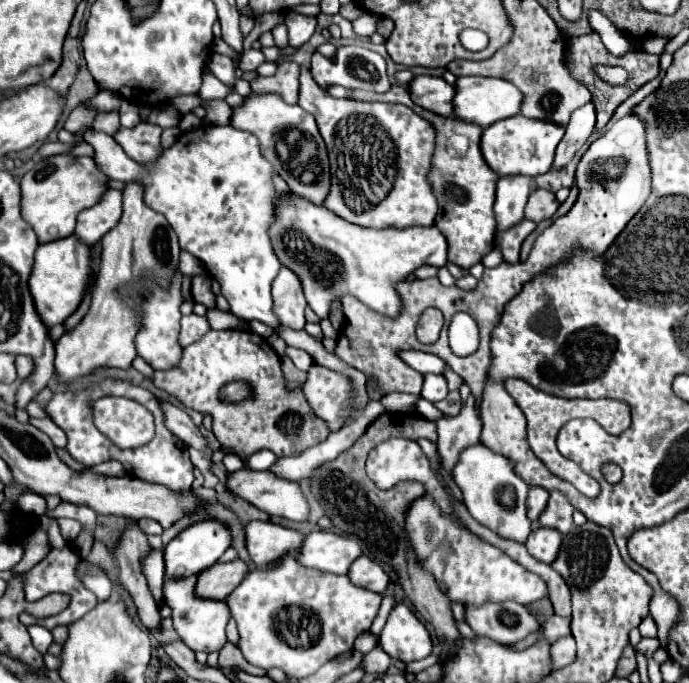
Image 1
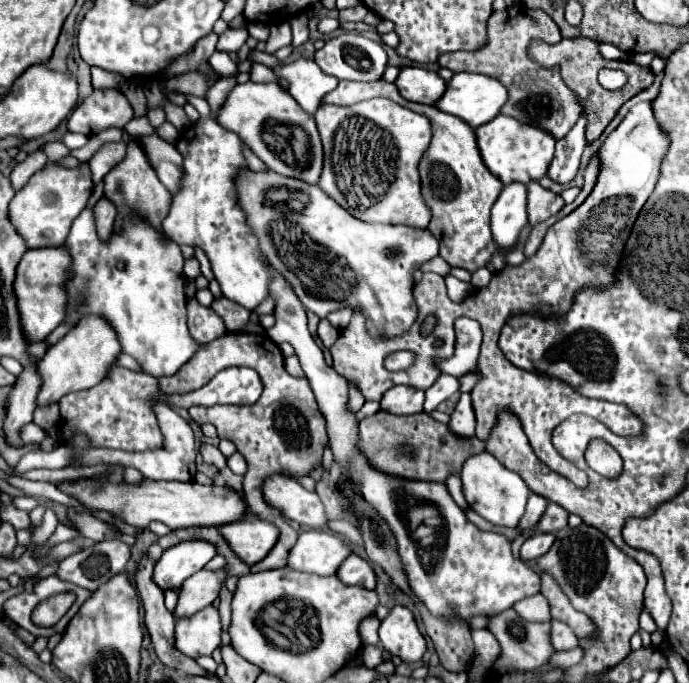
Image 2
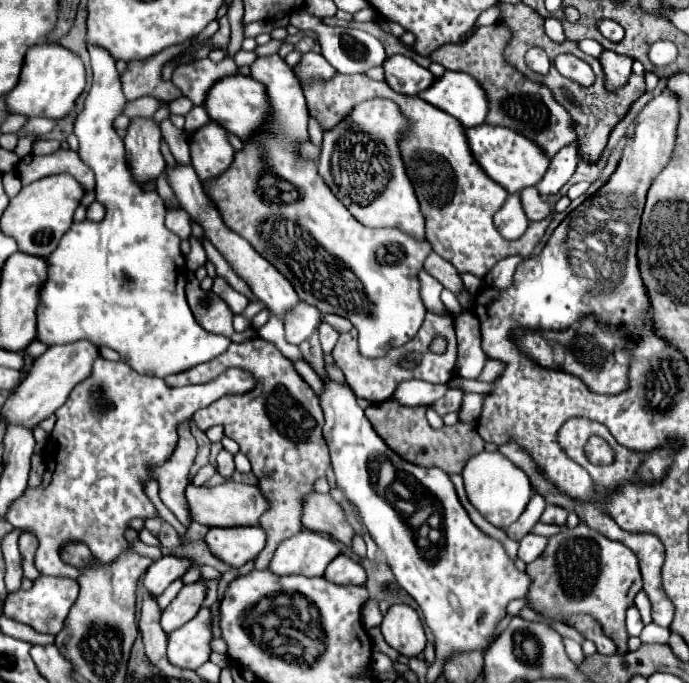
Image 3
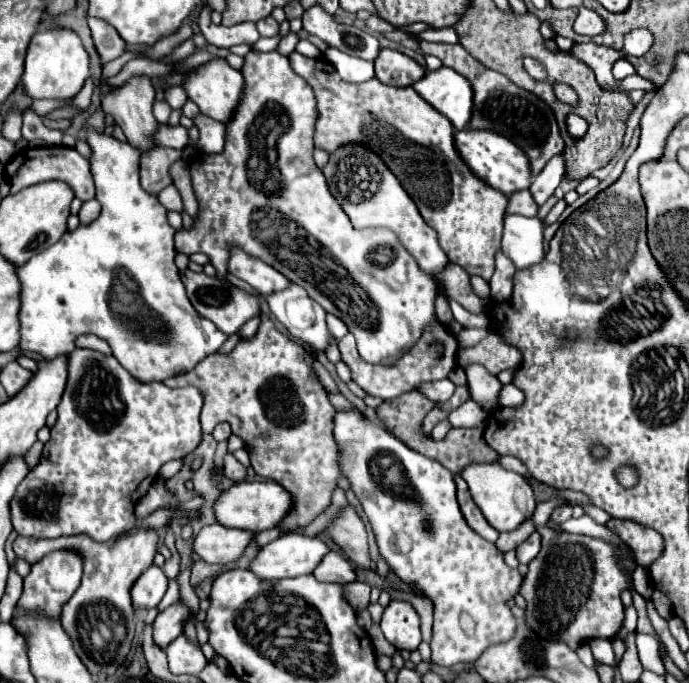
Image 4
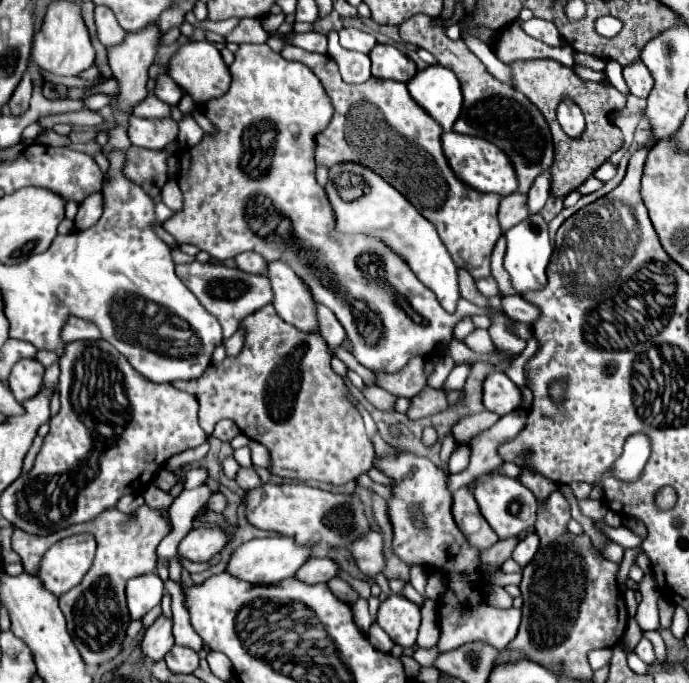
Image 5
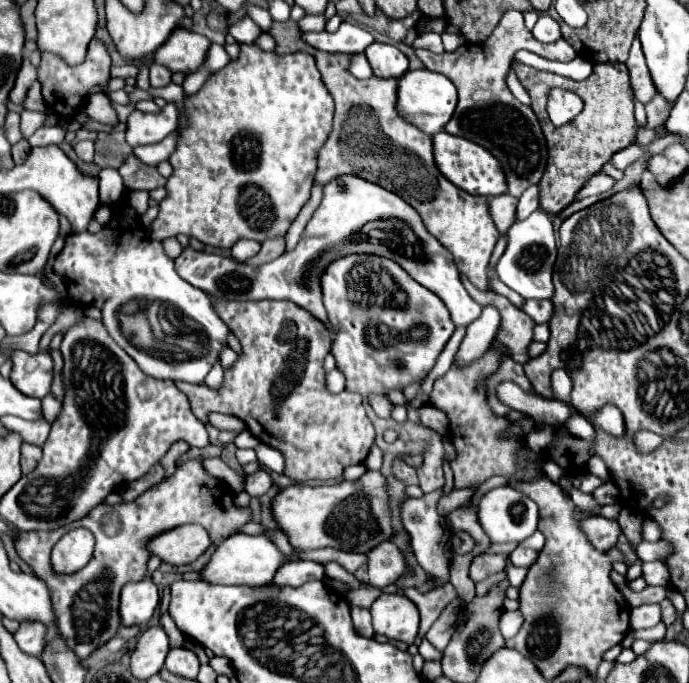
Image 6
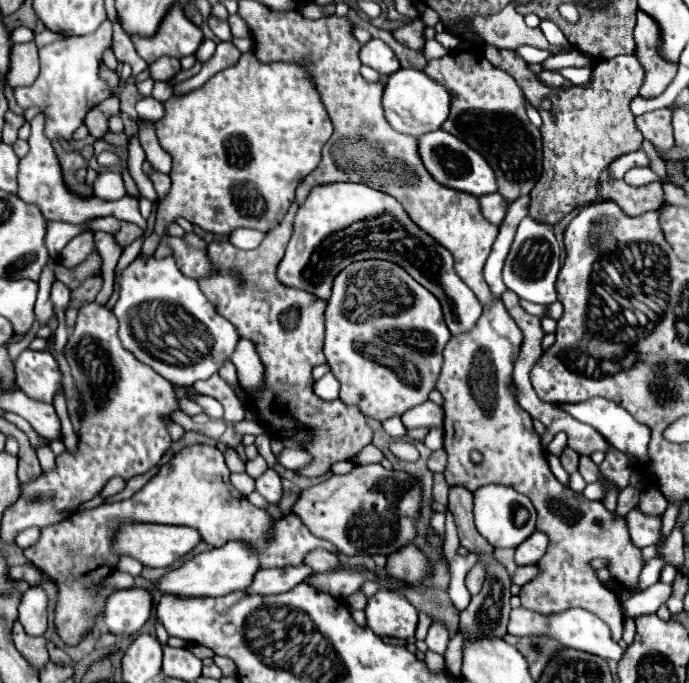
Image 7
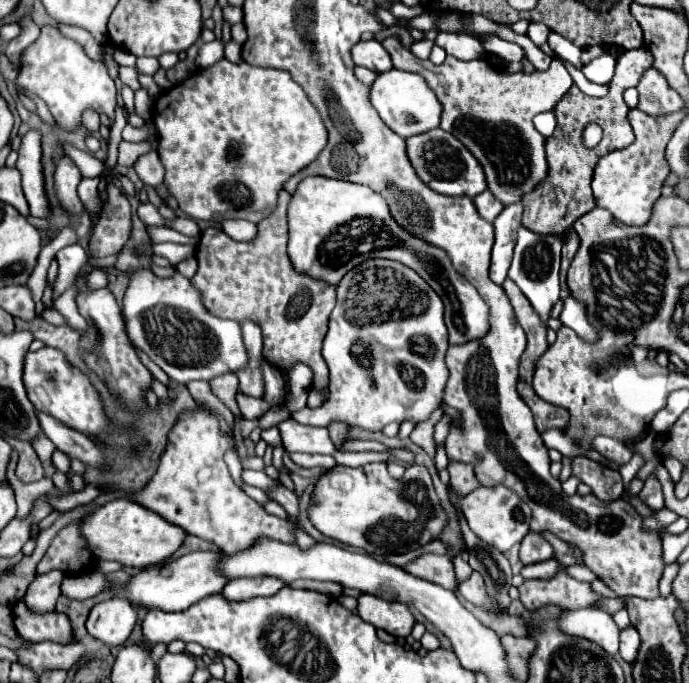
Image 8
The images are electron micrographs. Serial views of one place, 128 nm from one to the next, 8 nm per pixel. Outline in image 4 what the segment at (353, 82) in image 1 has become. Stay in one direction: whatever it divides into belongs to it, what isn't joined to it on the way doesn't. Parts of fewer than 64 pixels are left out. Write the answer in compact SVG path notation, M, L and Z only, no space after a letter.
M312 6L302 14L304 30L324 40L330 48L336 48L344 54L362 58L362 60L376 60L380 46L378 40L356 26L338 24L330 14L326 14L320 6Z

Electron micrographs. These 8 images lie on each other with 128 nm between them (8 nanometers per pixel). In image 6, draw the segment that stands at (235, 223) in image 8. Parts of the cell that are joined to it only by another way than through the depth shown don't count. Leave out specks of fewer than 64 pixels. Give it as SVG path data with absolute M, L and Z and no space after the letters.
M238 240L232 246L232 258L238 260L238 262L246 262L252 256L256 256L258 250L260 250L260 244L258 242L254 242L254 240Z

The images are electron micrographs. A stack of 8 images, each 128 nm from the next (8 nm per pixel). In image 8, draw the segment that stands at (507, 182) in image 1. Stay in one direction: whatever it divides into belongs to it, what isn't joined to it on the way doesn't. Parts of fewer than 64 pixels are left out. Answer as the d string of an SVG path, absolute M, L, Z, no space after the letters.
M520 226L520 230L518 230L514 260L512 260L508 278L514 280L514 284L518 284L522 294L530 300L532 308L542 318L542 322L548 322L548 314L550 314L552 306L560 300L560 280L558 280L560 248L562 248L562 240L558 236L552 236L552 234L542 236L524 226Z

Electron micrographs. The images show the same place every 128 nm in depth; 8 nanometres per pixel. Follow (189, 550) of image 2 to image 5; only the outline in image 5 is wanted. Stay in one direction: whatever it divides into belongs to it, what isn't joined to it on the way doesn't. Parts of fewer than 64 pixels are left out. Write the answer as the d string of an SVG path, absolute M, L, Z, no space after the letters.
M150 572L138 578L132 578L126 586L128 610L132 620L140 620L146 612L150 612L156 604L160 604L164 596L164 582L158 574Z

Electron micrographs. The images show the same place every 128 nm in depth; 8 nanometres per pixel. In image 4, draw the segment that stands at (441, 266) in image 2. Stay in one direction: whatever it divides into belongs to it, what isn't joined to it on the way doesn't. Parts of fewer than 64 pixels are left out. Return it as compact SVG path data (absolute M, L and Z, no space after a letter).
M450 262L450 264L446 264L446 268L440 274L436 274L436 278L444 286L446 296L460 302L468 312L480 312L482 310L482 300L472 292L470 276L466 274L464 268Z

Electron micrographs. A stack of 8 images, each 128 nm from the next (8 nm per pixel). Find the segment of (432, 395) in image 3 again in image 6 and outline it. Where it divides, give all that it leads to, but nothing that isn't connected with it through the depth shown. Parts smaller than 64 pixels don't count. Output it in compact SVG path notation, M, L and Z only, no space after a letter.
M484 306L482 316L468 326L468 332L454 356L454 360L462 360L462 364L470 364L474 356L482 356L486 348L490 348L490 342L494 340L494 334L500 324L500 314L494 306Z

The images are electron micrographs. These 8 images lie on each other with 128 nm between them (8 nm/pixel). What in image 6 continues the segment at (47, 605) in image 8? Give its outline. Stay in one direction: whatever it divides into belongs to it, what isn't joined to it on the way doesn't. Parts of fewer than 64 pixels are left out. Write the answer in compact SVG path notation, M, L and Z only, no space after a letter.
M22 622L20 628L14 632L14 640L22 648L22 652L30 656L40 656L44 648L44 634L46 634L46 626L42 626L40 622L34 624Z

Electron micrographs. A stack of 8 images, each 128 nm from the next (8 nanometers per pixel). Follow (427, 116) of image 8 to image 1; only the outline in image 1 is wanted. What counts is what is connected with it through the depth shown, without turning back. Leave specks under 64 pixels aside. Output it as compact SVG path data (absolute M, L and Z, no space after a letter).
M462 76L456 82L454 110L456 110L456 116L466 122L474 122L474 124L480 124L482 128L486 128L498 120L520 114L520 106L522 106L522 92L514 84L510 84L502 78Z

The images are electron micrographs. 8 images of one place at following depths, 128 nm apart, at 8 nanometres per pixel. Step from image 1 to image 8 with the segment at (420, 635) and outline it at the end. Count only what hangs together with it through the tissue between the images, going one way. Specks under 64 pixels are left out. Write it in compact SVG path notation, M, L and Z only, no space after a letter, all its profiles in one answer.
M362 594L358 598L358 616L364 622L370 622L372 626L382 628L396 638L410 636L412 626L416 622L408 604L388 602L370 594Z

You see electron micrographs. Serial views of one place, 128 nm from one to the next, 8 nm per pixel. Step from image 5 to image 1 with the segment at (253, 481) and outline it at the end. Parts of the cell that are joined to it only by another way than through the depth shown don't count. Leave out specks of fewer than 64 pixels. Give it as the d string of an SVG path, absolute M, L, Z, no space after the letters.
M160 400L160 408L164 412L164 424L166 428L170 428L170 432L174 432L176 436L180 436L180 440L184 440L188 446L196 448L196 450L206 450L206 438L202 436L200 428L192 422L192 418L178 406L172 406L166 400Z

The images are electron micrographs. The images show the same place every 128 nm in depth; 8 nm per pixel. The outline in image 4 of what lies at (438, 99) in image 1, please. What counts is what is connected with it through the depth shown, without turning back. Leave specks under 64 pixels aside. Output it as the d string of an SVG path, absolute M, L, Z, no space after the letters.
M380 50L374 66L376 78L388 86L412 86L426 74L416 60L396 50Z

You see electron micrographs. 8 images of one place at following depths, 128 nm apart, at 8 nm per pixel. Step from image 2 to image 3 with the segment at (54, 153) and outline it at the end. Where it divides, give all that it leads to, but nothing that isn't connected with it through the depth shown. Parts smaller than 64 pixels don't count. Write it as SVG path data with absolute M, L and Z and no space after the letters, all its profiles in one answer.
M38 139L33 143L32 151L35 155L47 155L60 148L60 142L56 140Z

